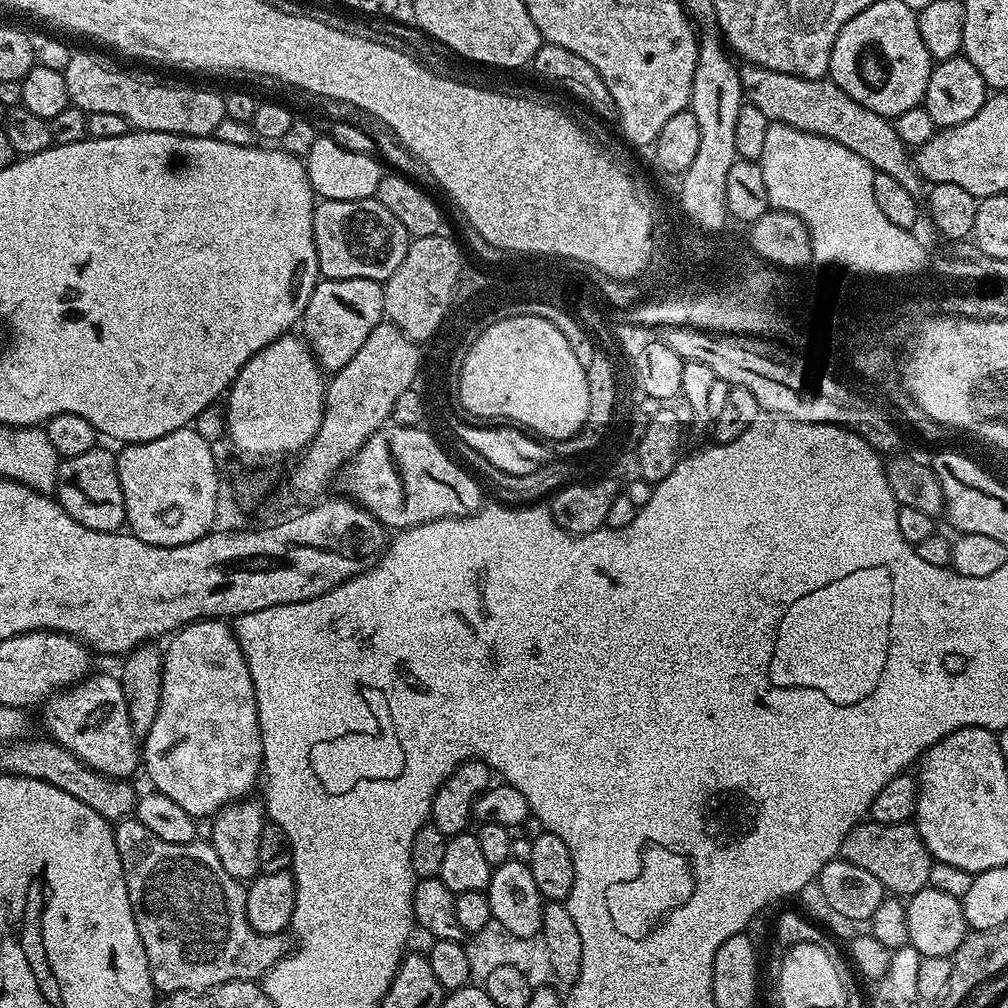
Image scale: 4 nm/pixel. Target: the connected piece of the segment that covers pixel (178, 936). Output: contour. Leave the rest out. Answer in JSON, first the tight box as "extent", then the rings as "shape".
{"extent":[115,818,286,994],"shape":[[[125,818],[115,825],[116,845],[118,846],[118,858],[122,858],[122,870],[126,874],[126,890],[130,894],[130,906],[134,910],[134,922],[138,926],[138,938],[142,938],[142,946],[146,946],[146,958],[150,962],[150,974],[156,987],[157,993],[167,994],[170,992],[206,992],[210,988],[216,988],[226,982],[235,980],[259,981],[271,970],[280,959],[286,955],[283,935],[267,936],[258,934],[250,926],[246,918],[246,894],[247,887],[241,881],[230,878],[222,862],[218,862],[218,854],[212,849],[211,843],[193,842],[190,844],[179,844],[178,842],[162,842],[158,834],[150,834],[146,826],[135,818]]]}

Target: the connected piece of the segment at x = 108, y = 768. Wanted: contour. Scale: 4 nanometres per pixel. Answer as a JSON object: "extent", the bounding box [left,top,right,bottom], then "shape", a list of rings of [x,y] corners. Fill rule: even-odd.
{"extent":[42,675,142,780],"shape":[[[89,675],[79,684],[51,696],[42,711],[44,724],[48,727],[47,735],[95,772],[119,780],[132,778],[136,768],[138,772],[142,764],[142,748],[130,726],[126,694],[122,694],[122,686],[115,675]]]}

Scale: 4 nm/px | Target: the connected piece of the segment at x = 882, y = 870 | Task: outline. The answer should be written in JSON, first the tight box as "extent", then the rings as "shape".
{"extent":[840,822,934,898],"shape":[[[861,822],[846,834],[840,847],[840,856],[854,866],[862,866],[862,870],[870,870],[878,882],[891,895],[897,898],[907,898],[918,894],[928,887],[930,870],[934,863],[932,856],[926,850],[926,842],[918,834],[915,823],[878,824]]]}

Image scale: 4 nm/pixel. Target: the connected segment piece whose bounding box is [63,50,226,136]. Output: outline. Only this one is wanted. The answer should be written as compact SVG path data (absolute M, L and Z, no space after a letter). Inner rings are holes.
M79 50L73 51L63 74L71 107L81 108L86 113L118 114L126 118L133 129L141 132L212 136L218 130L218 122L226 119L224 96L221 93L211 92L208 88L171 88L168 84L147 84L136 76L115 72Z

